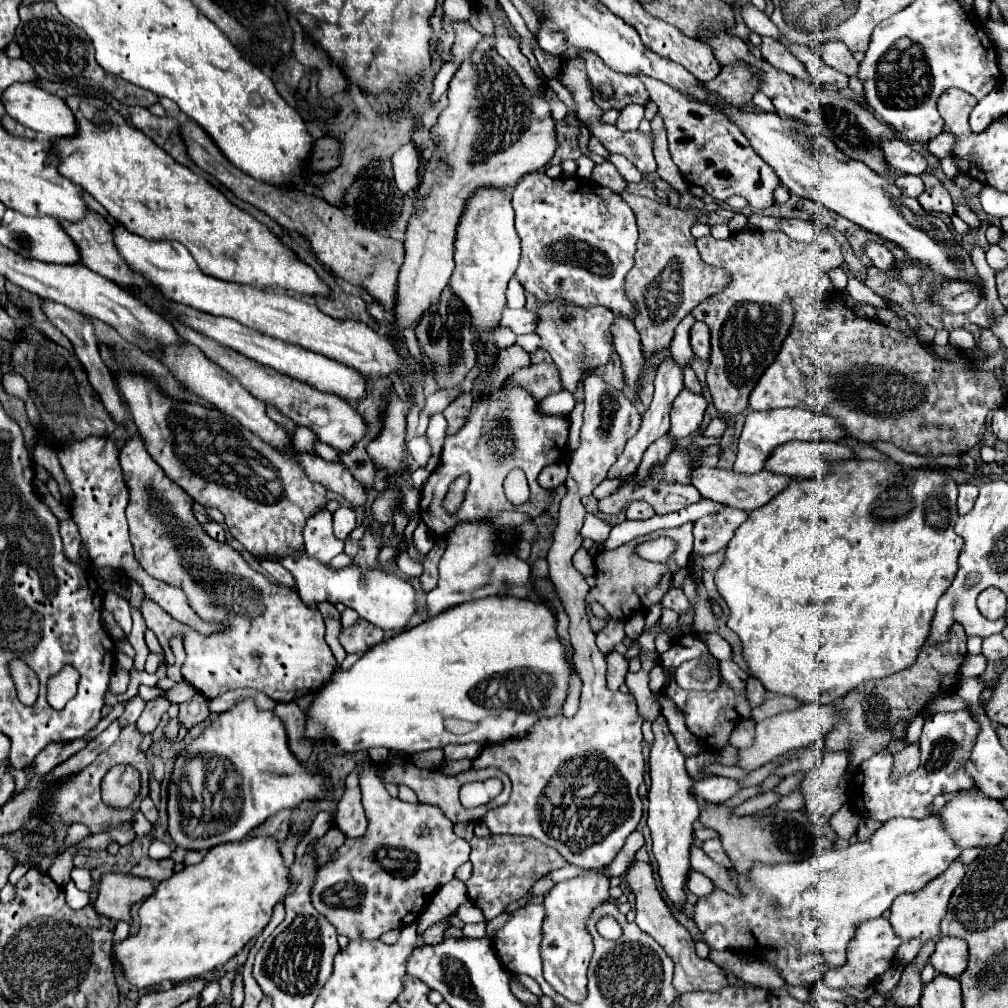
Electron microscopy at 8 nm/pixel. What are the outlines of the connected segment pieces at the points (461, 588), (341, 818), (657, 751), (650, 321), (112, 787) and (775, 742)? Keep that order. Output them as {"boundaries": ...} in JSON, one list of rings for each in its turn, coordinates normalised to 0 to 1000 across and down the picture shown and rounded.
{"boundaries":[[[[482,519],[452,523],[444,531],[444,543],[437,555],[437,574],[433,584],[423,588],[423,612],[431,612],[450,600],[484,590],[512,590],[538,596],[526,582],[526,561],[514,555],[506,543],[494,539],[490,525]]],[[[353,761],[345,773],[343,773],[343,785],[335,797],[331,818],[343,828],[343,830],[357,830],[363,824],[363,809],[357,797],[357,781],[355,781],[355,765]]],[[[653,709],[647,717],[649,737],[645,741],[645,789],[643,789],[643,822],[647,826],[647,844],[653,854],[653,866],[657,872],[657,880],[665,894],[677,898],[681,888],[677,884],[681,876],[681,868],[685,864],[685,838],[687,838],[687,816],[692,813],[694,797],[687,787],[688,775],[685,773],[679,761],[679,749],[669,735],[663,715],[659,709]]],[[[619,191],[617,193],[621,201],[625,201],[634,229],[633,247],[631,247],[631,261],[627,265],[627,269],[623,271],[621,277],[621,287],[623,287],[623,297],[627,297],[627,301],[631,301],[631,305],[635,305],[635,313],[631,314],[631,326],[637,334],[639,340],[639,348],[641,352],[657,348],[665,342],[667,334],[669,334],[669,326],[671,322],[702,293],[708,293],[712,287],[716,287],[718,283],[722,283],[722,271],[714,269],[712,265],[704,265],[694,257],[694,251],[690,247],[690,237],[687,235],[685,227],[687,223],[690,223],[692,219],[692,209],[688,205],[681,205],[681,207],[667,207],[662,201],[653,200],[641,195],[627,193],[627,191]]],[[[116,759],[110,762],[100,776],[101,794],[115,803],[129,801],[137,787],[139,767],[129,759]]],[[[800,697],[790,705],[780,705],[774,709],[768,709],[764,713],[758,713],[754,717],[750,717],[750,735],[744,743],[736,743],[734,745],[734,755],[732,759],[746,765],[762,755],[766,755],[768,751],[790,743],[790,741],[798,741],[800,737],[806,735],[813,735],[819,731],[819,727],[825,723],[825,719],[829,717],[831,711],[831,703],[827,703],[827,699],[810,699],[810,697]]]]}

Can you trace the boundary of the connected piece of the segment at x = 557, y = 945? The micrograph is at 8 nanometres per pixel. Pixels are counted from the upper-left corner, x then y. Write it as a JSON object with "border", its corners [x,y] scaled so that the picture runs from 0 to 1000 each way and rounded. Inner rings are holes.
{"border":[[[583,864],[579,870],[569,870],[558,876],[552,876],[540,890],[540,902],[542,912],[538,918],[538,936],[536,936],[536,947],[540,957],[540,971],[548,977],[550,983],[560,987],[567,995],[579,993],[583,986],[581,965],[583,955],[589,945],[587,930],[581,922],[581,916],[587,908],[587,904],[595,898],[599,898],[605,892],[603,888],[603,870]]]}

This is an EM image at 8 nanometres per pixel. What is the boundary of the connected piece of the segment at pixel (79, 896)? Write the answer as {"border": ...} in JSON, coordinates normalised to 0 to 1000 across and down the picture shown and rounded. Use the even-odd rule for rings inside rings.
{"border":[[[71,874],[63,878],[63,884],[65,884],[65,894],[69,896],[69,900],[77,902],[77,900],[89,896],[89,888],[85,884],[79,884]]]}

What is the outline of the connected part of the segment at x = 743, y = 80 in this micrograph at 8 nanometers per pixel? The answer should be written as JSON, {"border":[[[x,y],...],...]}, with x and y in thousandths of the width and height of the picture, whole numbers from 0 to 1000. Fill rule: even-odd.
{"border":[[[726,64],[726,66],[718,66],[712,72],[712,76],[698,82],[696,86],[702,92],[712,94],[712,98],[722,102],[724,106],[738,108],[752,90],[752,78],[738,64]]]}

